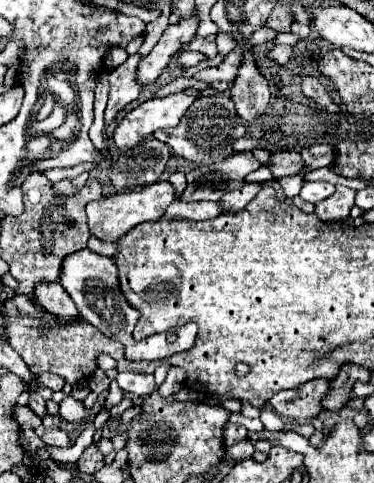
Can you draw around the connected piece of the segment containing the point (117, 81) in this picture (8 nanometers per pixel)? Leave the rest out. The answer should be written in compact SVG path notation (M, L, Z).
M131 55L123 65L109 73L109 101L105 109L105 125L109 125L119 111L123 111L131 101L135 101L141 93L141 87L135 83L135 67L139 65L139 55Z

